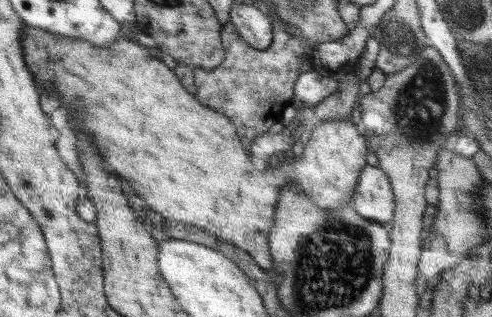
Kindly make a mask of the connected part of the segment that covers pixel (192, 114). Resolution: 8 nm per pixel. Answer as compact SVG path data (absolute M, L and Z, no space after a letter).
M26 25L23 27L23 29L24 39L22 39L22 50L25 52L25 61L27 63L30 61L30 73L34 73L34 81L38 81L38 87L44 87L44 89L54 89L54 91L58 91L58 95L60 95L60 99L62 99L62 107L66 107L66 109L68 109L68 111L72 111L72 113L76 111L76 115L82 115L82 117L78 117L78 119L80 119L80 123L82 123L82 127L84 127L84 133L86 133L86 135L90 135L90 137L94 139L94 145L98 147L98 151L100 151L100 155L106 159L106 163L110 163L109 167L118 173L120 177L124 177L124 179L128 179L128 181L132 183L132 189L138 193L138 197L142 197L142 199L144 199L144 201L146 201L146 203L148 203L148 205L154 209L154 211L162 213L162 215L164 215L164 217L168 217L168 219L176 219L176 221L180 221L180 223L192 223L192 225L196 225L196 227L200 227L200 229L204 229L204 231L208 229L208 233L216 235L218 239L230 239L230 243L234 243L234 245L238 245L240 249L245 250L264 270L268 270L273 267L272 251L268 251L268 235L270 235L270 227L272 227L272 223L274 223L274 221L272 221L272 219L274 219L274 207L276 207L274 203L280 199L280 187L282 187L282 185L292 185L300 188L309 197L309 199L314 199L314 201L316 201L316 203L322 209L336 209L340 206L344 206L346 203L350 203L353 193L356 192L357 181L360 179L361 175L360 171L362 171L362 168L364 168L364 165L366 165L366 157L368 157L369 147L366 147L367 141L364 141L364 137L362 137L362 135L356 131L356 125L351 121L350 118L334 119L334 121L324 121L318 125L312 126L309 129L309 140L304 143L305 148L303 156L293 160L292 164L290 164L289 159L288 163L280 162L276 168L269 170L267 168L267 170L262 173L262 171L256 171L256 169L254 169L254 165L252 165L252 161L250 161L250 157L248 157L248 153L246 153L245 146L241 144L240 135L237 133L237 128L232 122L230 122L230 119L226 117L226 115L220 114L218 111L212 110L210 107L202 105L202 103L197 100L194 94L190 93L189 90L187 90L185 86L181 84L180 78L176 73L173 72L172 69L168 68L168 66L166 66L166 64L164 64L161 59L152 57L150 52L148 52L148 50L144 46L141 46L138 42L131 41L129 37L123 35L120 39L118 39L118 41L114 41L114 45L108 45L108 47L96 47L94 43L90 43L90 41L82 41L82 39L70 39L70 37L62 37L62 35L56 34L54 34L54 37L52 37L50 32L47 32L46 30L37 30L34 26Z

